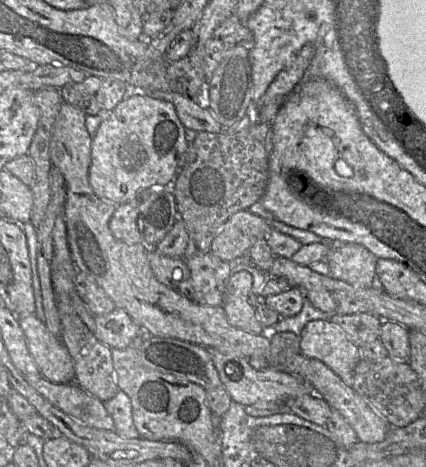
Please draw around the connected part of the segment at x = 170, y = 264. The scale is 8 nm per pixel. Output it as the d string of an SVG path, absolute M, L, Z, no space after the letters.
M149 249L148 260L155 278L168 288L177 290L190 276L184 258L168 257L156 249Z

